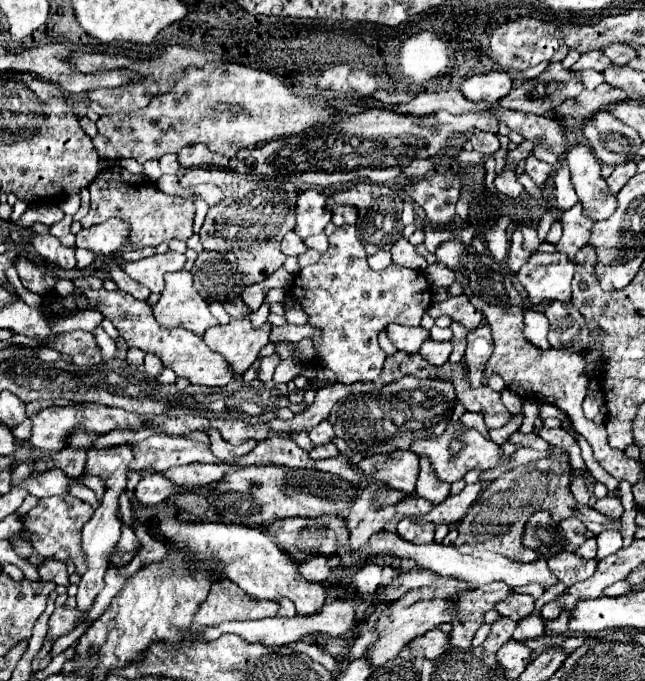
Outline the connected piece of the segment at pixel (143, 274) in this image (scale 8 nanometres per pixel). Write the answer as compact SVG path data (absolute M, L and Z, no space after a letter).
M168 250L166 254L154 254L152 258L144 258L138 262L122 260L122 270L136 282L144 284L150 292L160 294L164 290L164 274L182 270L186 264L186 256Z

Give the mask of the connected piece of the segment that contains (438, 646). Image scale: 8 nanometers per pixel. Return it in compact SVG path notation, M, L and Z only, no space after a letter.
M434 628L432 632L426 632L424 636L410 640L406 644L406 648L410 650L410 660L414 660L414 658L436 660L448 648L448 634L444 634L440 628Z

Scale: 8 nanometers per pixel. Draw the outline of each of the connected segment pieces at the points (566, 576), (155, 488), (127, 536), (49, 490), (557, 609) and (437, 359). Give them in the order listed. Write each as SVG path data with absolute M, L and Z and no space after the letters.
M558 552L556 556L550 556L546 560L546 564L550 566L550 570L558 576L560 582L564 582L566 586L572 586L576 582L582 582L586 578L590 578L596 570L596 562L594 560L582 560L572 552Z
M144 474L134 490L134 498L142 506L154 506L166 500L168 496L178 494L180 490L182 488L178 488L176 484L172 484L170 480L166 480L160 474Z
M124 528L124 530L122 530L122 538L120 538L120 542L118 542L116 552L120 552L120 554L132 552L132 550L134 550L138 544L140 544L140 542L138 542L136 534L134 534L130 528Z
M48 470L40 476L30 476L28 480L22 480L18 486L36 498L46 498L46 496L66 494L70 478L62 470Z
M554 600L545 604L541 609L543 618L548 620L556 619L561 611L562 608L558 600Z
M430 338L418 350L418 354L424 356L424 360L428 360L428 364L432 364L432 366L442 366L444 362L448 362L450 352L452 352L450 342L434 342Z

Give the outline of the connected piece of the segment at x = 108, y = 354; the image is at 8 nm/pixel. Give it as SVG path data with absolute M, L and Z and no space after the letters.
M96 328L94 330L94 336L96 336L96 342L98 346L102 348L102 356L104 356L104 362L110 362L116 358L116 344L114 340L102 330L102 328Z

